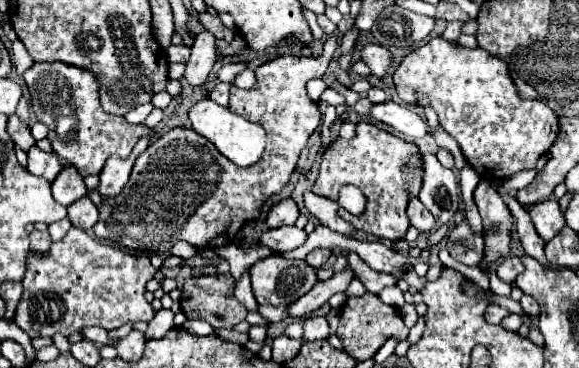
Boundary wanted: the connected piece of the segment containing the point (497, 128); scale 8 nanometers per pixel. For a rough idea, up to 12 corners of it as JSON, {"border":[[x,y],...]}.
{"border":[[433,37],[397,95],[431,105],[485,181],[533,169],[557,115],[481,47]]}

